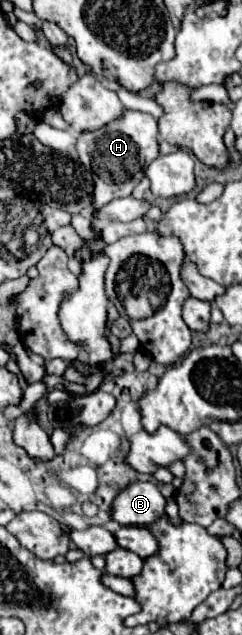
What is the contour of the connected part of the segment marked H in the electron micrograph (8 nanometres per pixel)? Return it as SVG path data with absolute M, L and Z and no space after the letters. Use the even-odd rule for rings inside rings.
M124 111L124 117L108 123L106 127L78 137L76 149L84 167L92 171L94 177L94 207L102 207L118 197L128 197L132 189L144 177L144 171L158 153L158 123L152 115L140 111Z

